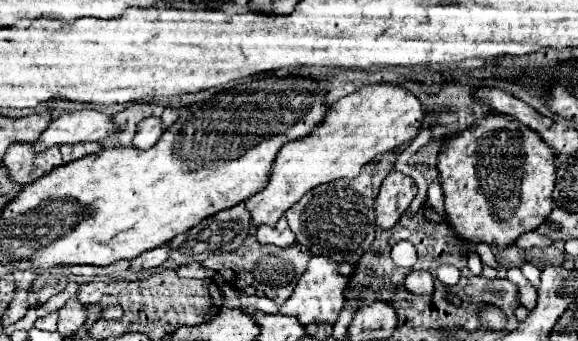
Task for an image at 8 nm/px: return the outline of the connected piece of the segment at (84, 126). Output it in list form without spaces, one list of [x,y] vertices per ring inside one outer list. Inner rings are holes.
[[[78,110],[78,112],[62,112],[50,126],[42,132],[42,136],[34,142],[36,150],[44,150],[52,144],[76,144],[76,142],[98,142],[112,134],[120,134],[120,126],[112,116],[98,110]]]

